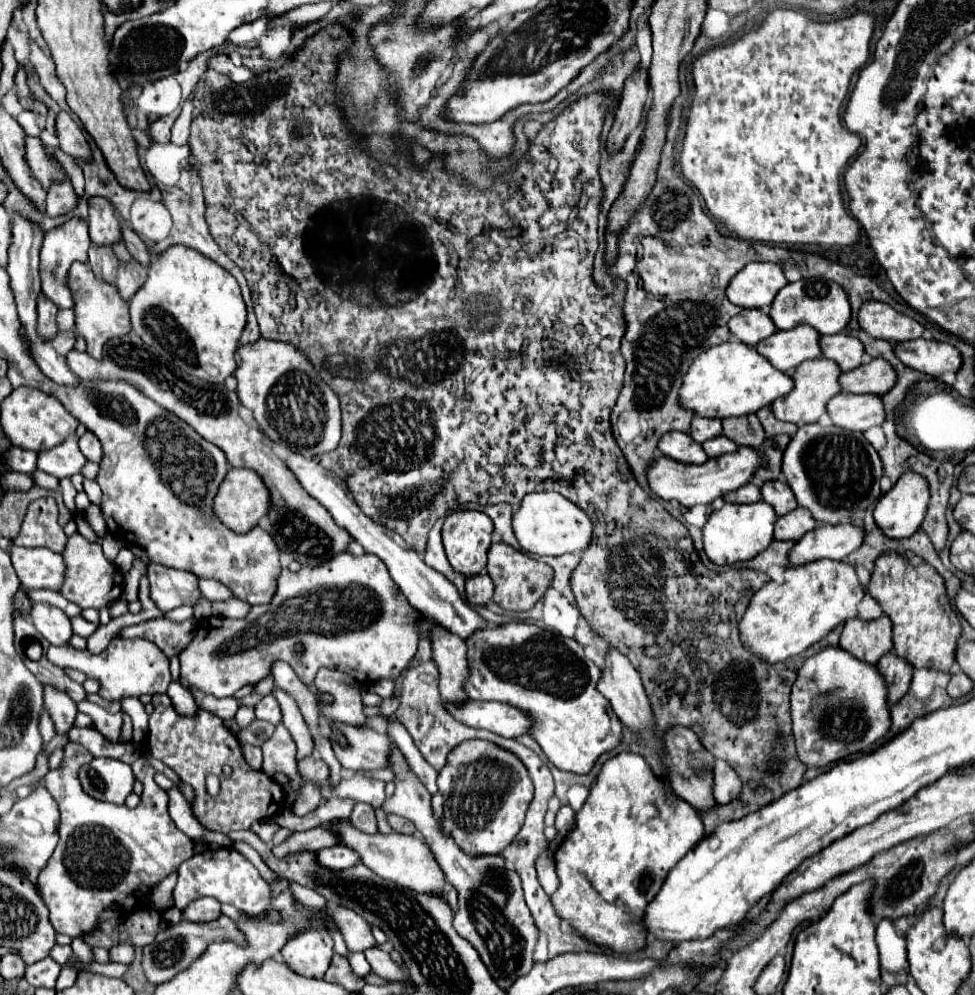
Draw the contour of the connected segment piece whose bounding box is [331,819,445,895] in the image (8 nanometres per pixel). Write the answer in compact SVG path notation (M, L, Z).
M341 819L341 823L331 825L331 827L341 837L341 843L351 847L353 851L357 851L361 863L365 867L369 867L371 871L375 871L375 875L379 875L387 881L393 881L401 887L419 891L419 893L445 895L445 875L439 869L437 861L433 859L429 847L421 839L417 839L413 835L401 835L401 833L367 835L367 833L351 827L351 823L347 819Z

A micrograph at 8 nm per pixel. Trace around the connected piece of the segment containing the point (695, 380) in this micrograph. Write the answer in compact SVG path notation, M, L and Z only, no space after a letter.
M727 341L715 345L699 355L683 377L681 387L681 405L691 409L701 417L731 417L731 415L749 415L757 413L761 407L771 405L775 399L787 395L791 391L791 375L771 367L763 355L759 355L753 347L745 343Z

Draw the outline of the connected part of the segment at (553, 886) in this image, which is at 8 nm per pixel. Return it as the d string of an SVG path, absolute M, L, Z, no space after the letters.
M543 851L539 855L539 859L535 861L535 869L537 869L537 877L541 887L545 889L545 893L555 893L559 887L559 879L555 875L555 859L551 851Z

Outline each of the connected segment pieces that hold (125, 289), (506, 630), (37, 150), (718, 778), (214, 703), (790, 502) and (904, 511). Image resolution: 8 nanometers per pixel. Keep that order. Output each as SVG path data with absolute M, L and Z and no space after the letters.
M119 261L119 273L117 273L117 289L123 299L129 299L147 279L147 267L143 267L139 261Z
M505 623L499 627L487 627L487 631L475 631L465 643L469 677L463 691L473 701L443 703L443 707L447 707L447 711L451 711L461 723L475 729L487 729L501 737L519 737L531 727L531 717L523 711L531 711L531 715L535 715L535 731L531 731L531 737L557 769L571 773L589 773L601 753L607 753L621 743L621 723L611 711L607 699L597 691L601 671L593 661L585 659L583 647L575 639L567 639L531 623Z
M27 137L25 139L25 151L27 151L27 161L29 167L33 171L33 175L43 183L45 189L49 189L49 185L53 181L61 181L65 175L49 161L49 157L43 151L43 145L39 141L39 137Z
M717 759L715 763L715 787L713 789L715 789L715 799L721 805L727 805L733 799L737 799L741 791L739 775L735 775L735 771L721 759Z
M190 689L199 708L207 710L221 719L229 719L235 717L237 713L237 699L233 697L216 698L213 695L205 695L196 689Z
M767 481L761 487L763 499L773 505L777 515L785 515L797 507L795 495L791 495L791 487L787 487L785 481Z
M907 471L899 477L889 493L885 493L875 507L875 521L891 539L911 537L923 523L931 493L927 479Z

